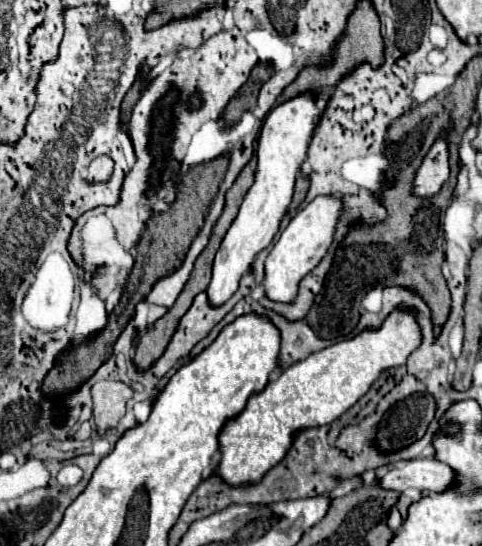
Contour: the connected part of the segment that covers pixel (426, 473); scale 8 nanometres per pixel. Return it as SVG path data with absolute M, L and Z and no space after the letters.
M412 458L404 466L388 470L378 478L378 486L384 490L404 492L406 488L426 490L428 494L440 494L452 482L452 470L434 458Z

